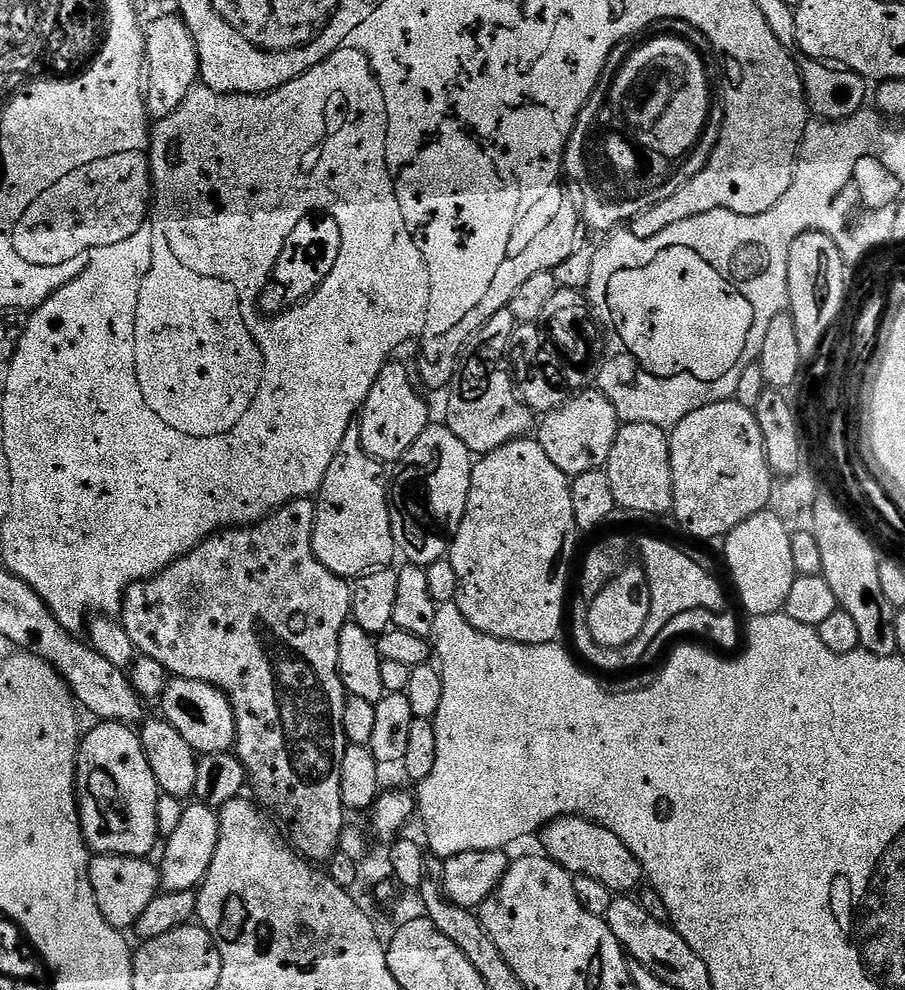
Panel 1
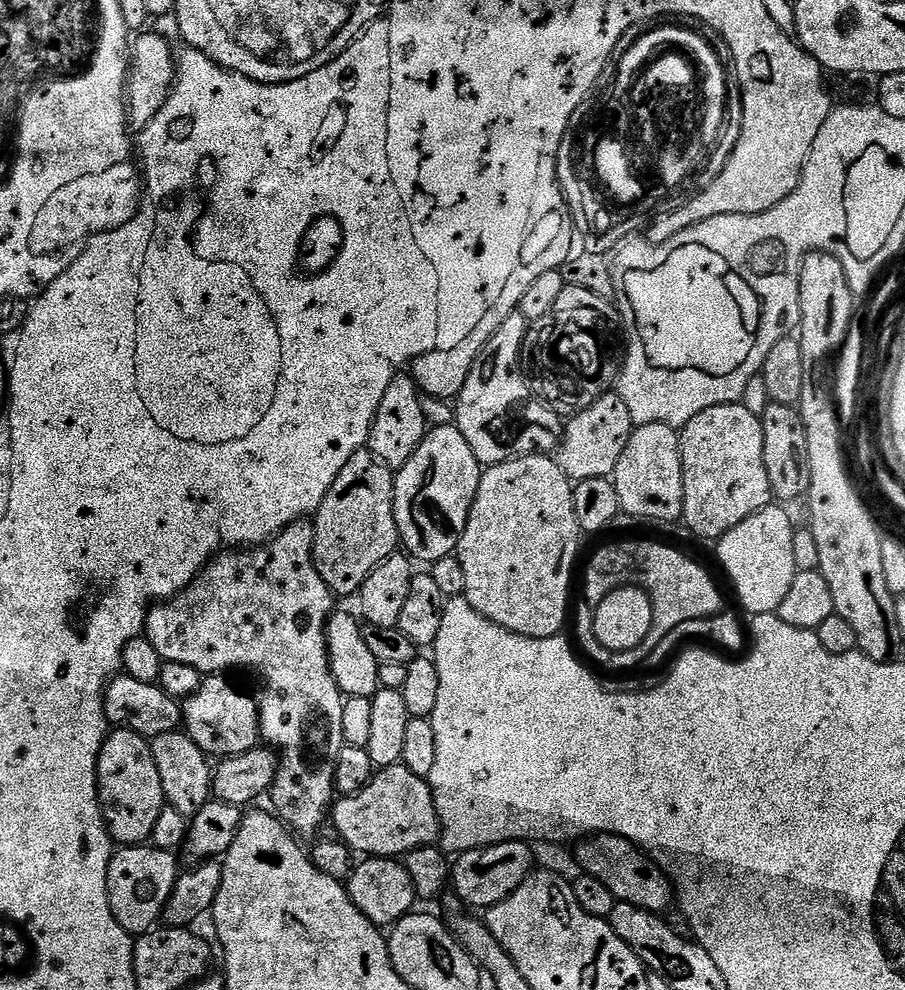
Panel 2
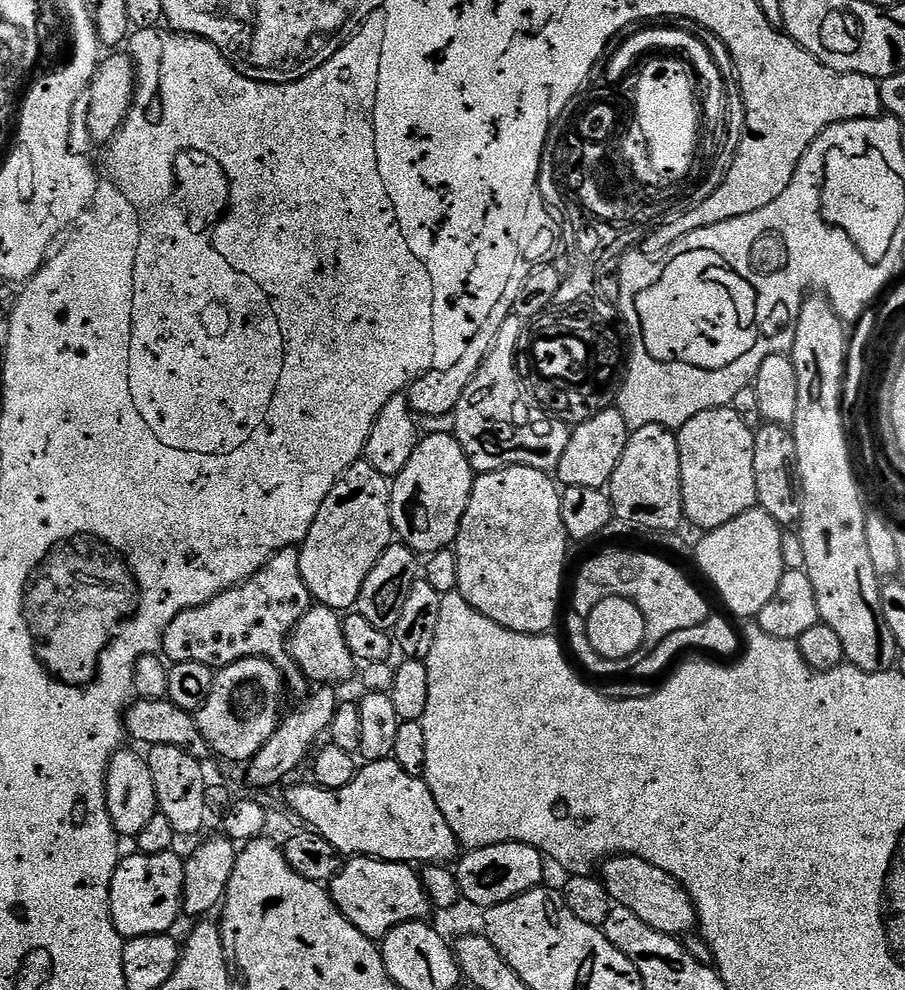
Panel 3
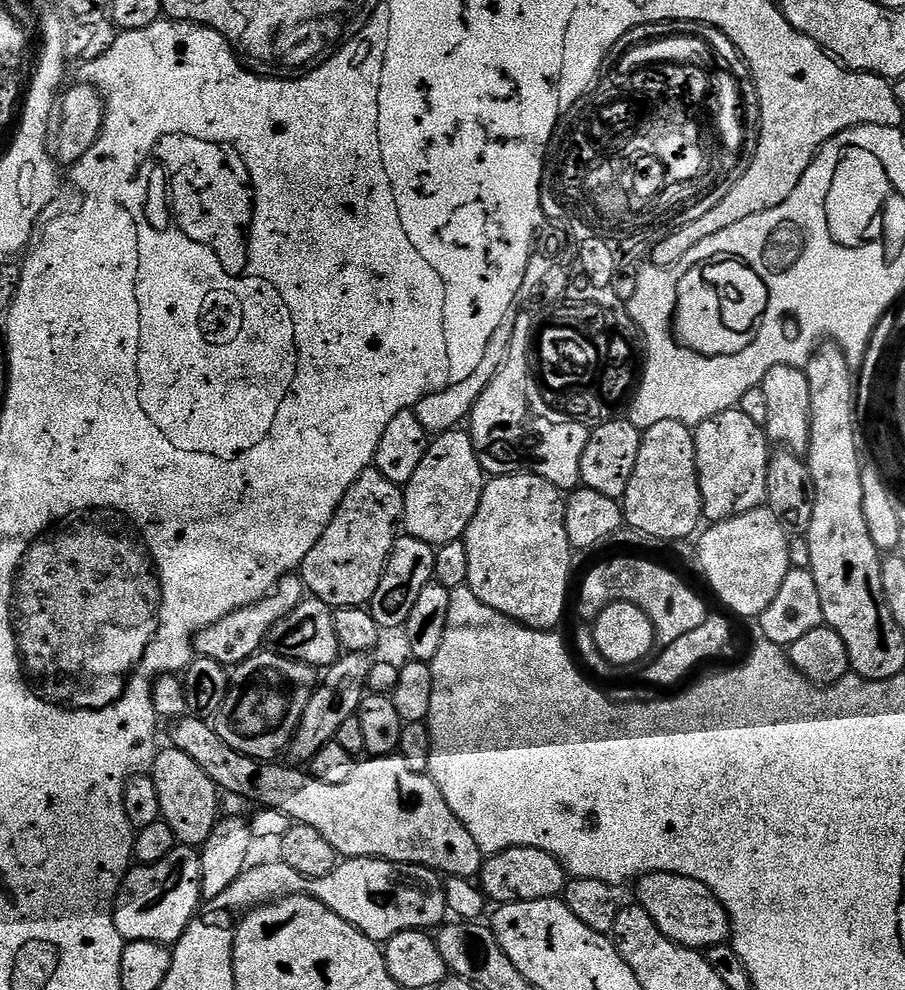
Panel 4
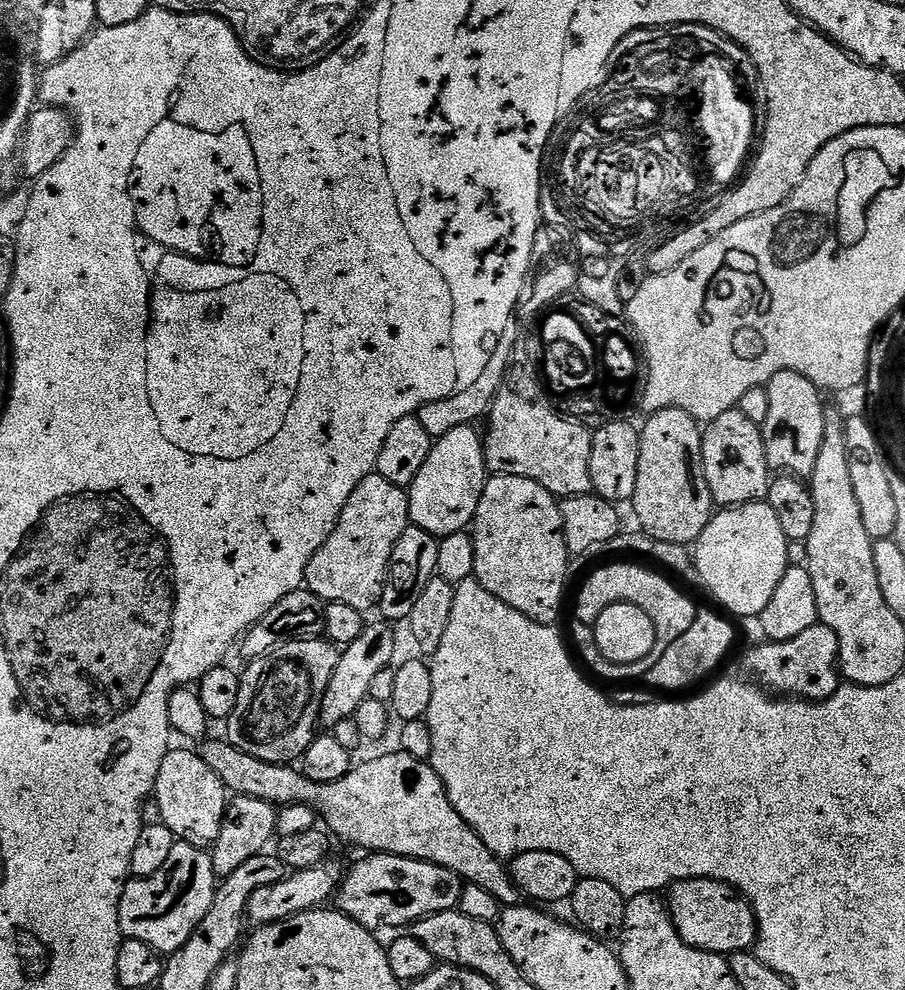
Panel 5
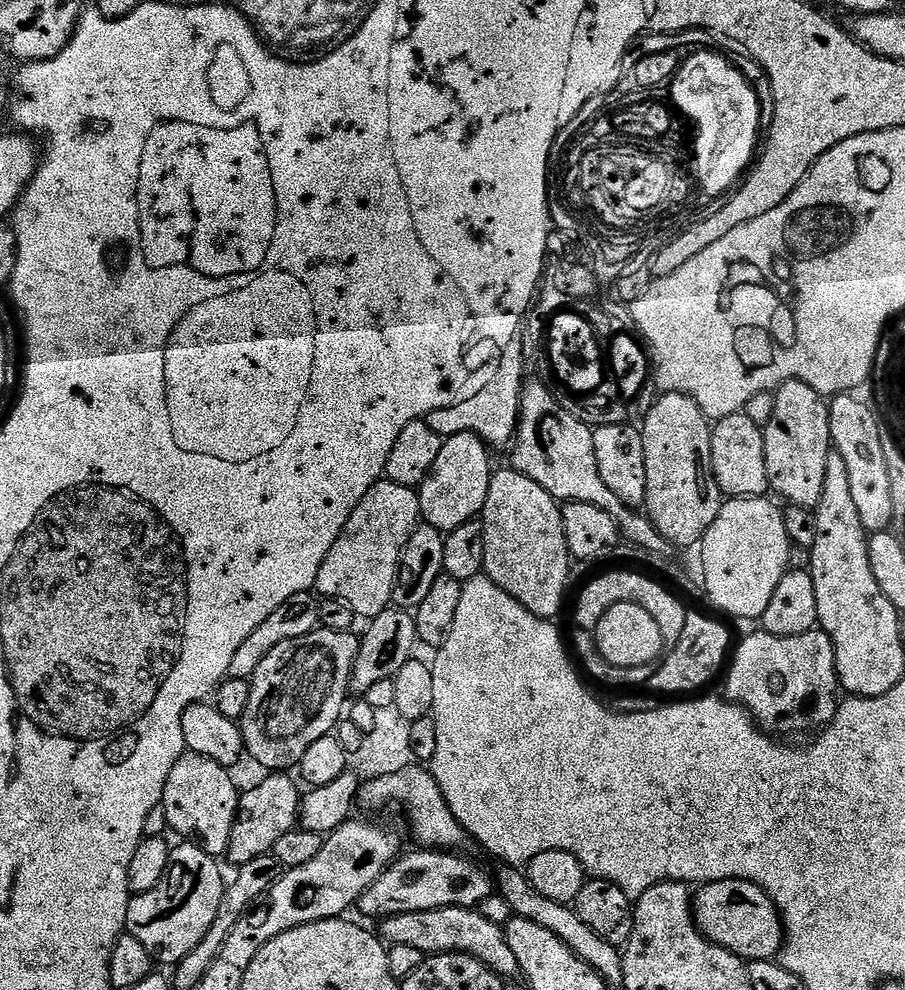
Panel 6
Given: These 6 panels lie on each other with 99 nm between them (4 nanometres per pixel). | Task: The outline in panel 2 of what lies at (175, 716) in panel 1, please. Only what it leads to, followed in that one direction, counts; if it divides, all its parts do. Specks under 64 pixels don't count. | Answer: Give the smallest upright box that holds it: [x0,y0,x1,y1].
[182,674,260,758]

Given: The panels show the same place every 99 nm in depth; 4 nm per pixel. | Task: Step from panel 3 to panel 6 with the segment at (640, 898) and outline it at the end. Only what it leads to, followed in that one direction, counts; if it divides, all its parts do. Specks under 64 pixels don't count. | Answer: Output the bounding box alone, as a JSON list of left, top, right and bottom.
[692,880,784,962]

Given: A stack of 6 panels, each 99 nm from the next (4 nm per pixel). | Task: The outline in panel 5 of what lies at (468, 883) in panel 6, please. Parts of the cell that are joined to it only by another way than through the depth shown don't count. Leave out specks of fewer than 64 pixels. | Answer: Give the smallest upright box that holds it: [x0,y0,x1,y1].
[334,854,465,934]

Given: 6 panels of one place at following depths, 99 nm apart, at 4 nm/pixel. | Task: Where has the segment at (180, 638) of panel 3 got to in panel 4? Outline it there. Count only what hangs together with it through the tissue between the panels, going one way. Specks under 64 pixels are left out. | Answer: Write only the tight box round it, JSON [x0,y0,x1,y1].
[194,574,305,666]

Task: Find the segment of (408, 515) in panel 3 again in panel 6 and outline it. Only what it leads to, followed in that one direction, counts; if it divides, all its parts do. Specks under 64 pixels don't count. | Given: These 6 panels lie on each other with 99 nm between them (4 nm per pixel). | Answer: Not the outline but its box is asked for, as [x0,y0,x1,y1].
[418,432,494,534]

